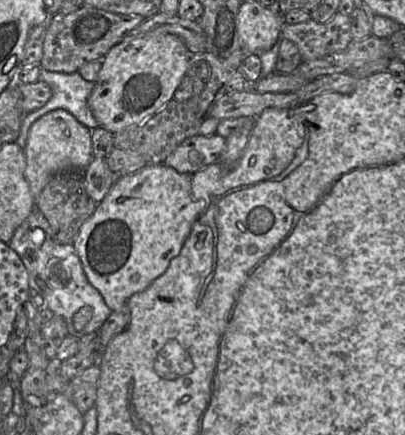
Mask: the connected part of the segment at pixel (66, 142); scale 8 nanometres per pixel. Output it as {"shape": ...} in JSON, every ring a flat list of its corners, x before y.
{"shape":[[55,109,37,119,30,127,24,153,25,177,34,198,34,207,40,193,56,173,66,169,86,170,94,158,92,131,64,109]]}

